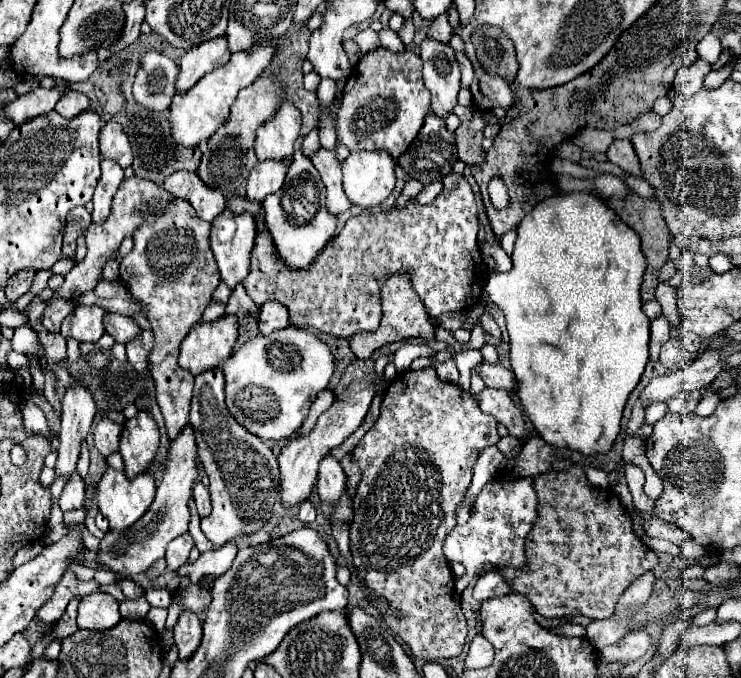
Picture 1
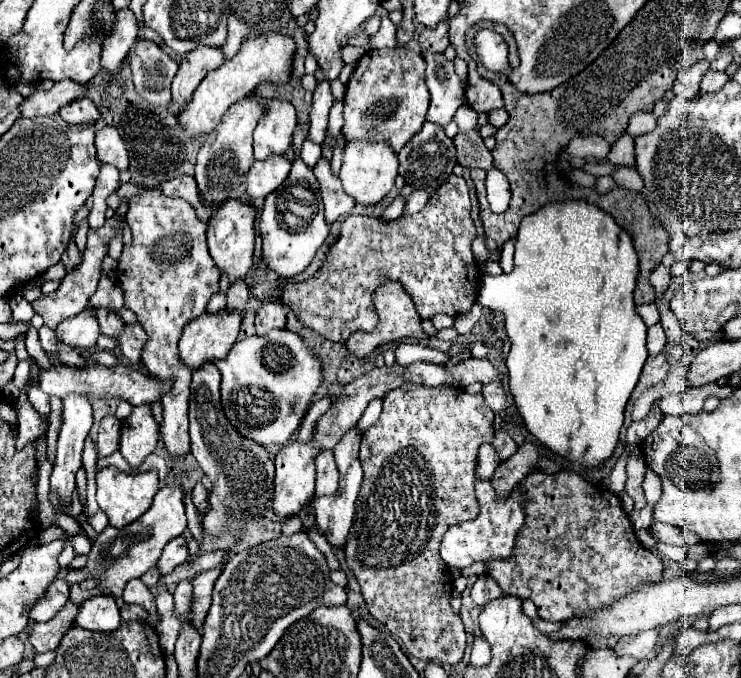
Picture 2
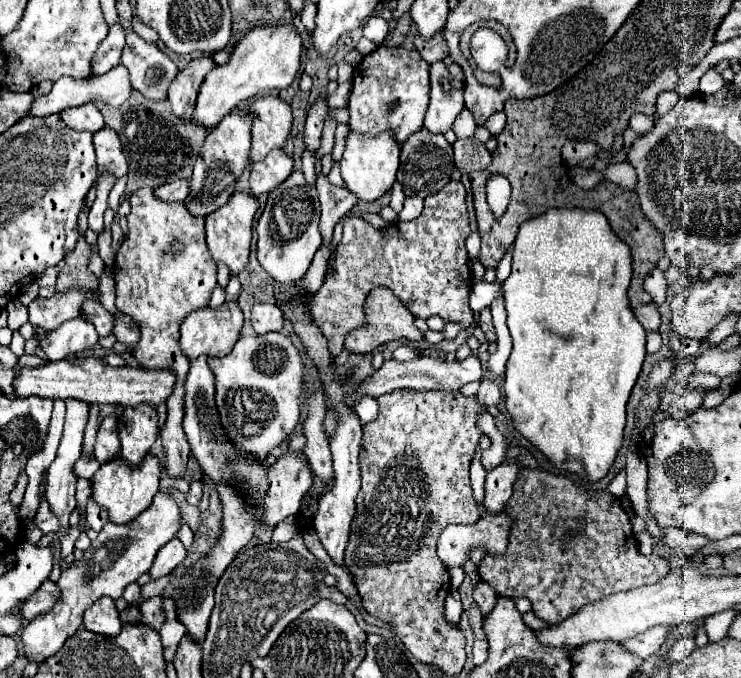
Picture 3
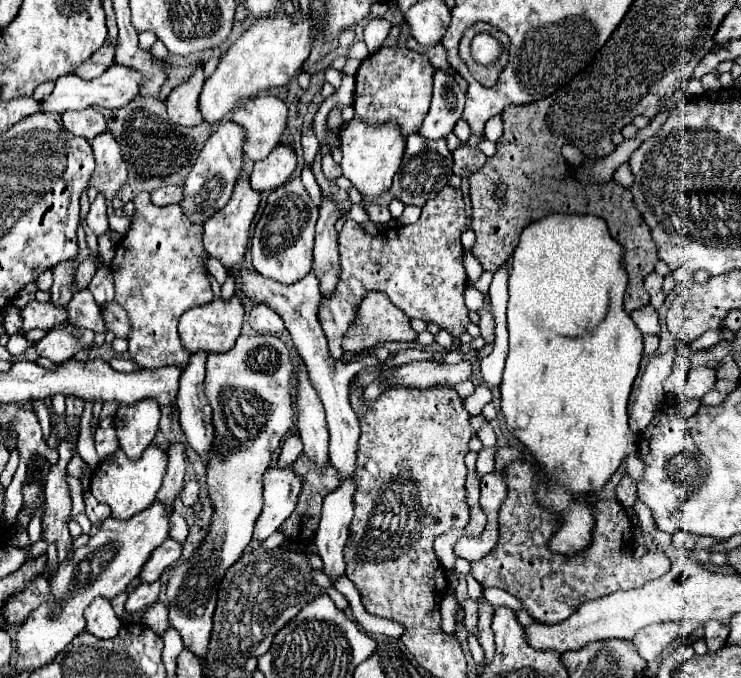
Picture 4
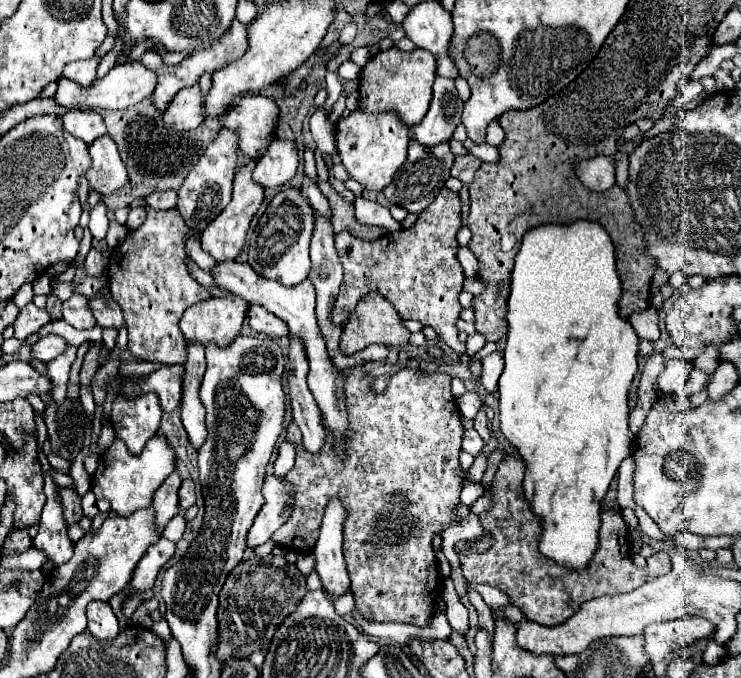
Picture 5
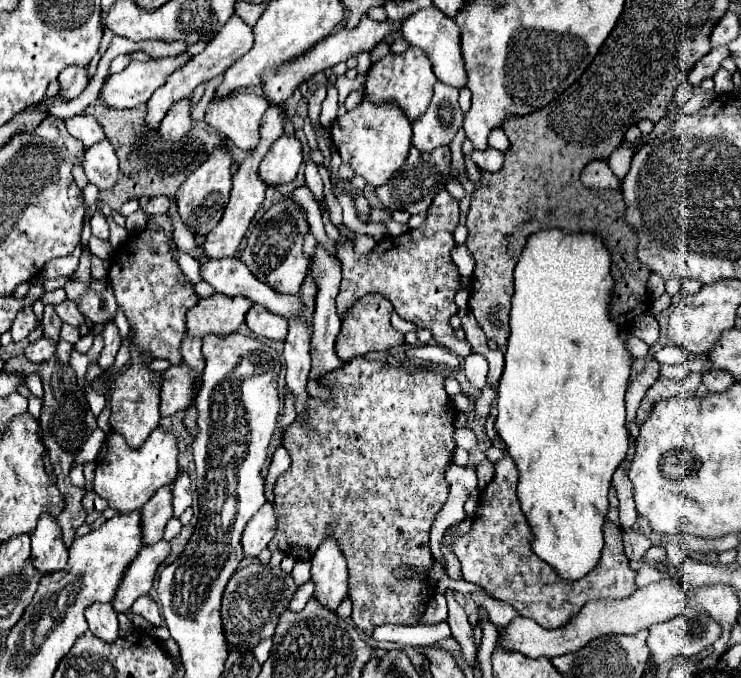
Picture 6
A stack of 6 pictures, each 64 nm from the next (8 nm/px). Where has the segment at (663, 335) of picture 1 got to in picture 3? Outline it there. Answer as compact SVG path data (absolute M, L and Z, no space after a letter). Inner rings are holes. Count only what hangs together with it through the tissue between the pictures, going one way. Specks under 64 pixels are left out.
M656 330L656 332L646 332L646 352L648 354L654 354L658 352L662 346L662 334Z

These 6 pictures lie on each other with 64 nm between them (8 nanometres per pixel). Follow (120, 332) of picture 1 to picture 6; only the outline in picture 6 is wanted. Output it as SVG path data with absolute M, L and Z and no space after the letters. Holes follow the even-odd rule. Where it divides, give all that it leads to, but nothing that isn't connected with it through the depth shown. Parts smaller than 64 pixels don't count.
M64 300L62 304L58 304L56 306L56 314L64 320L64 322L68 322L70 326L80 326L80 324L84 324L84 322L88 322L88 318L84 318L84 314L80 312L80 308L78 308L78 304L74 302L74 300Z

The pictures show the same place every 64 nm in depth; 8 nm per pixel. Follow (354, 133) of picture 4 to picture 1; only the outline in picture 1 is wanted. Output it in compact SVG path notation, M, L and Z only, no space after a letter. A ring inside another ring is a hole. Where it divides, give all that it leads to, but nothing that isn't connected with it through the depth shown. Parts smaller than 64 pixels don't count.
M354 152L344 160L344 192L358 208L380 206L394 190L396 162L388 152Z

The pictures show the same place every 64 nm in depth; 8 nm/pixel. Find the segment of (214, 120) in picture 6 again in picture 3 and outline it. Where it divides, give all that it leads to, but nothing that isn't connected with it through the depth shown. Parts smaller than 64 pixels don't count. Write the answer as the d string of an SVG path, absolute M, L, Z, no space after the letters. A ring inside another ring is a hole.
M264 96L250 106L250 112L254 114L250 158L256 162L270 150L284 148L292 130L292 108L276 96Z

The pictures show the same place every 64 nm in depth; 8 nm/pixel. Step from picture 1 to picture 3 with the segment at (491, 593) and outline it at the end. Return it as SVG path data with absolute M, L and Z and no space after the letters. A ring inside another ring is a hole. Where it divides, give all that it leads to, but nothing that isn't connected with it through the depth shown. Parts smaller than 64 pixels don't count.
M480 580L476 586L474 586L474 602L480 606L480 610L482 610L482 616L486 616L492 608L494 608L494 604L496 604L496 600L498 600L498 596L496 596L496 592L494 592L494 588L490 586L490 584L484 584L484 580Z

